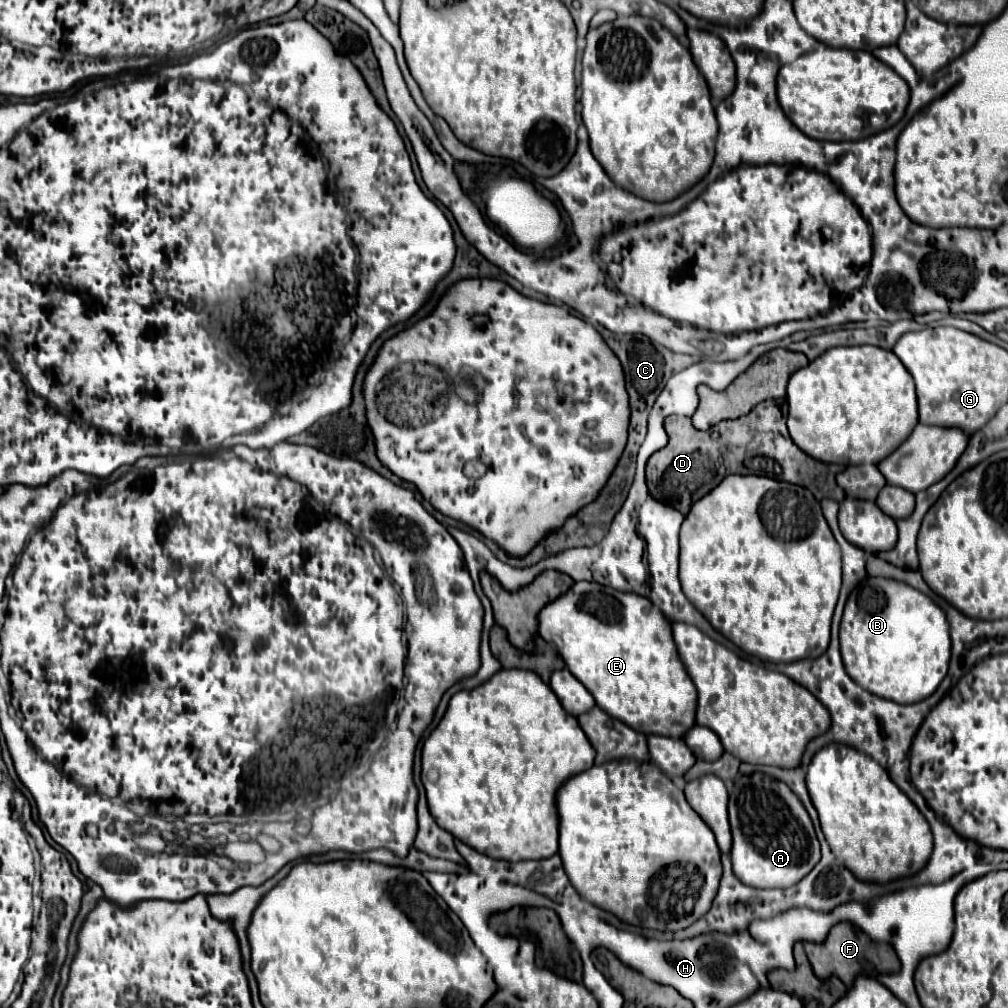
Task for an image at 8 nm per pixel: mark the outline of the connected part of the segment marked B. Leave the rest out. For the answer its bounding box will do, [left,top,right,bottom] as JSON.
[841,577,951,703]

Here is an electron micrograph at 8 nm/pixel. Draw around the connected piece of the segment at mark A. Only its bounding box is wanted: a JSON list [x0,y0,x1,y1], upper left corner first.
[729,771,819,887]

